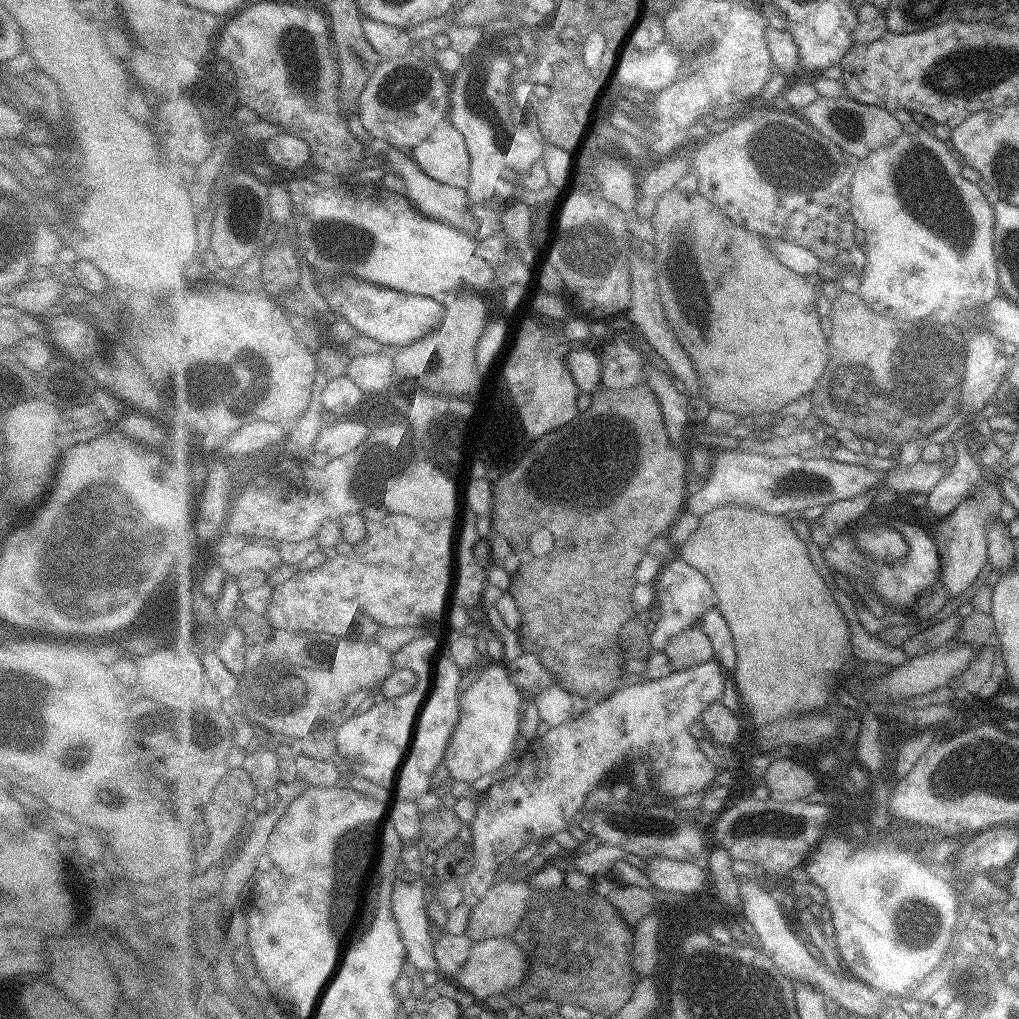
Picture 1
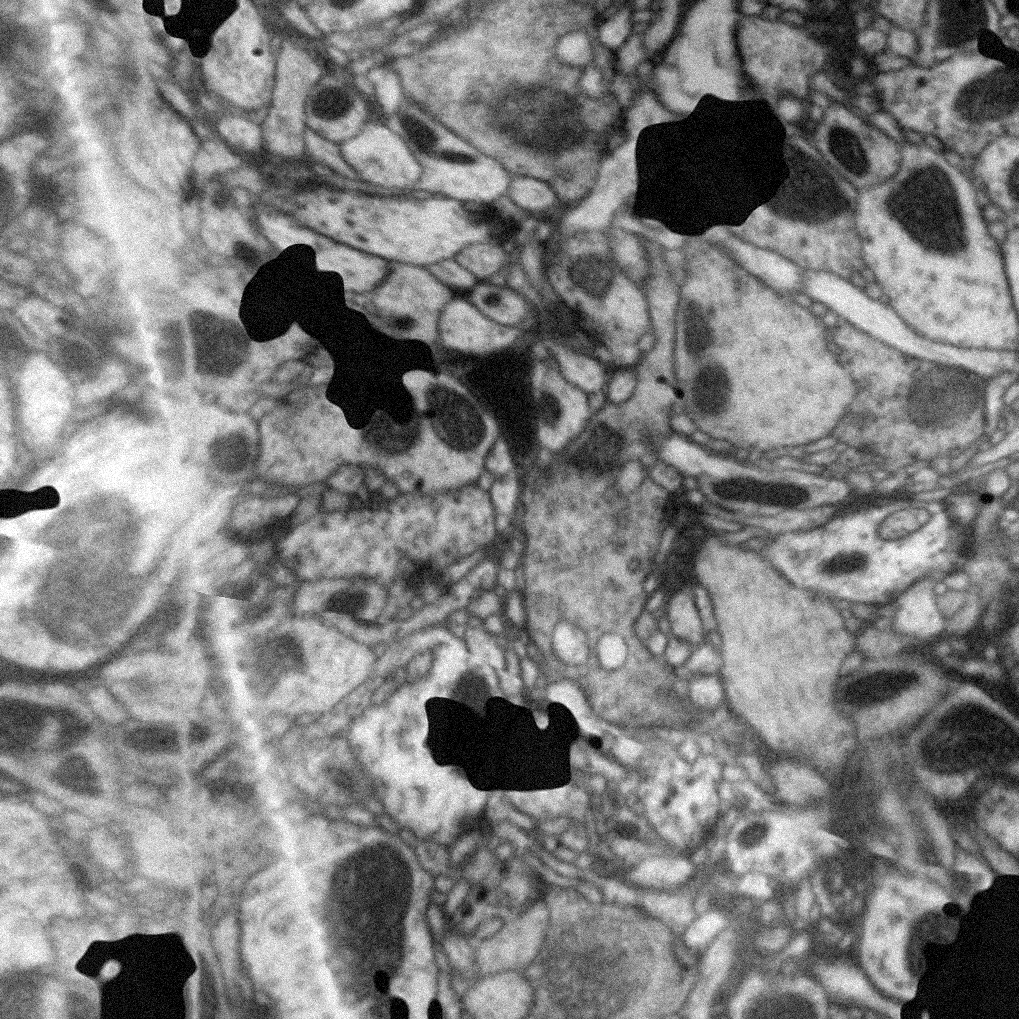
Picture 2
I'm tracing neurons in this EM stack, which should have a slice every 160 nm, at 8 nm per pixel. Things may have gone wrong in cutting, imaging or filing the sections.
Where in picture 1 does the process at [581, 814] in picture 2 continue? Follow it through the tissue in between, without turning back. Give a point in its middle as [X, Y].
[490, 713]

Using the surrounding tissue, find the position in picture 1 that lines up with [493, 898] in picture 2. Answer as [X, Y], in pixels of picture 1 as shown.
[465, 864]

